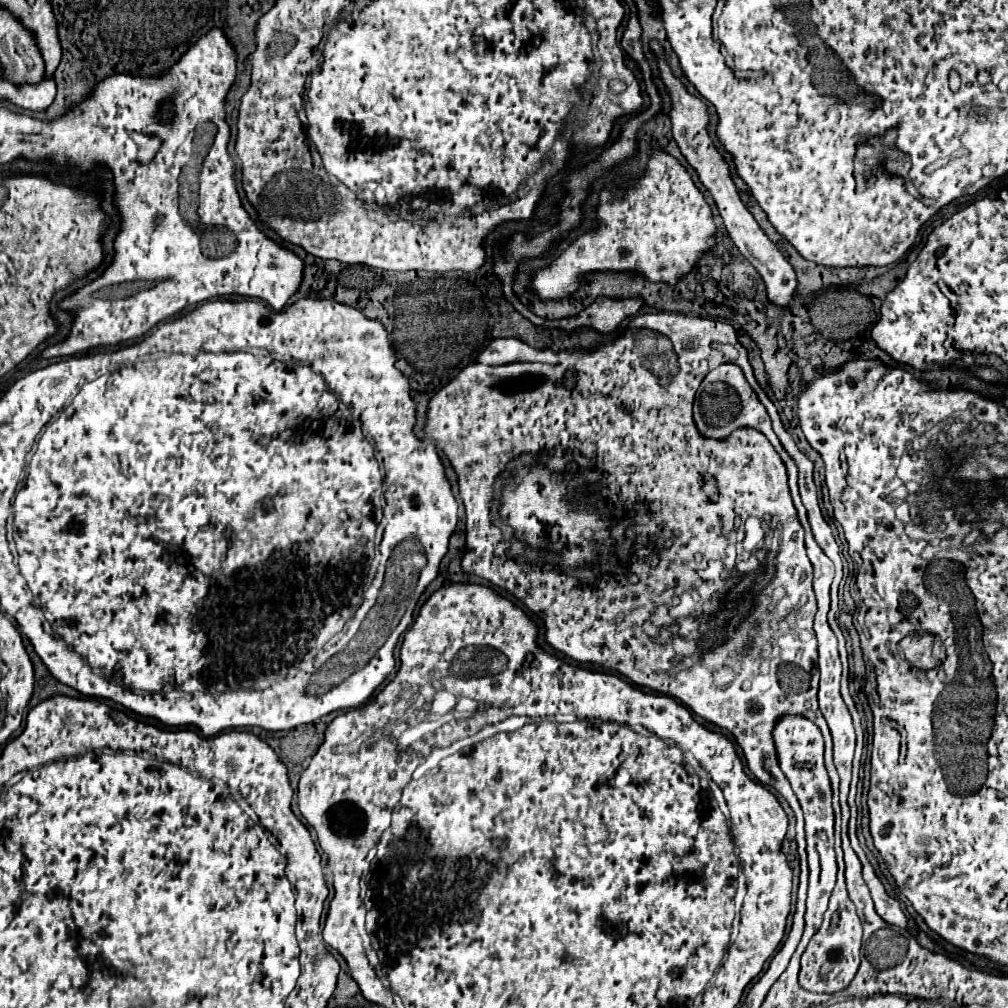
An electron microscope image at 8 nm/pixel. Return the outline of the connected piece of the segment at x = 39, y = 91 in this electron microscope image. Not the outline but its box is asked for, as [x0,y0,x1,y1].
[1,75,55,111]

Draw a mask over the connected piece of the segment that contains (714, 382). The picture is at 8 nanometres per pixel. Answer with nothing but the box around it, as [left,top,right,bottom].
[693,363,785,455]

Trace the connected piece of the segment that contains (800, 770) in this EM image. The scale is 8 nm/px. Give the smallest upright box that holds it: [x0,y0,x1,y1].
[773,717,833,843]

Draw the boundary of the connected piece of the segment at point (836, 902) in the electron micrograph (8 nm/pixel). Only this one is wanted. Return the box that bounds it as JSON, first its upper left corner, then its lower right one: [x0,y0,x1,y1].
[799,879,861,993]

